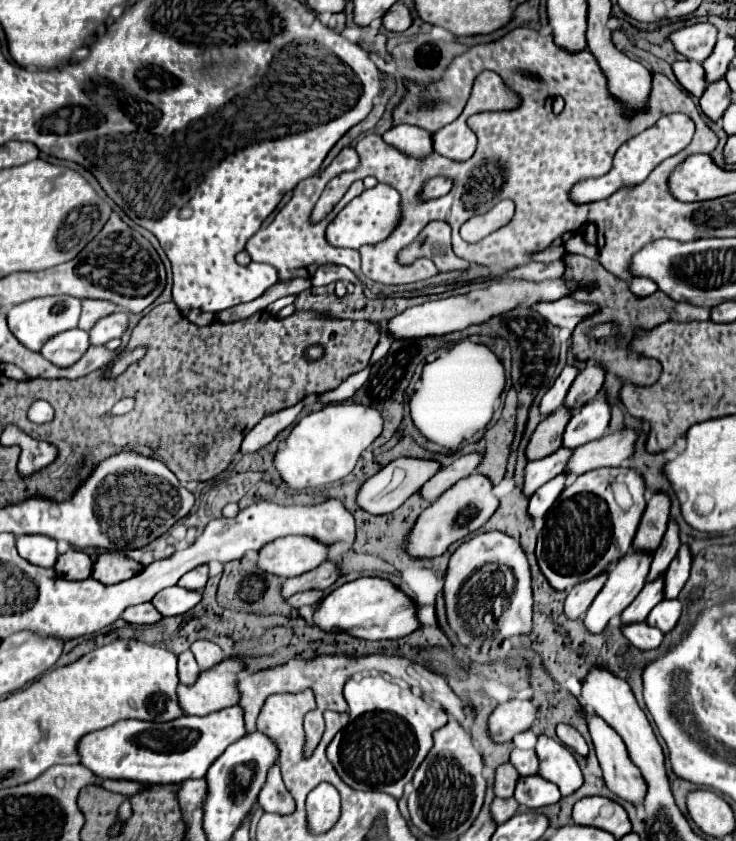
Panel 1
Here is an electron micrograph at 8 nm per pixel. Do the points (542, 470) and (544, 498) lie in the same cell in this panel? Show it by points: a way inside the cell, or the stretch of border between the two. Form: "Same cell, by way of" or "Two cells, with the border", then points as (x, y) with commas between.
Two cells, with the border (530, 499), (540, 487), (555, 479), (556, 475), (564, 473)

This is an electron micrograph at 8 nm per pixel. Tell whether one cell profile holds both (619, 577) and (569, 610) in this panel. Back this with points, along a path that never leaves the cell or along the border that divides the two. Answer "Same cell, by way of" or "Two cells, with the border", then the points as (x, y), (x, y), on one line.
Two cells, with the border (583, 618), (596, 595), (602, 590), (607, 574)

